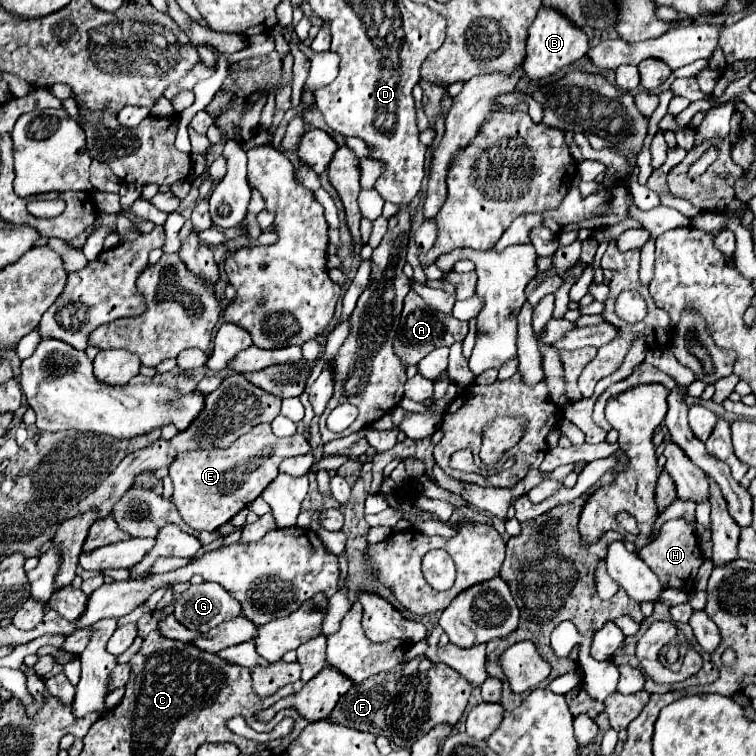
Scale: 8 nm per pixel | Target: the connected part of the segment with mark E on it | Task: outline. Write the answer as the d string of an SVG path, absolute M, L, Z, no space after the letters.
M258 424L226 450L212 448L180 452L170 464L170 478L174 482L174 504L178 506L178 512L188 526L212 532L262 494L262 490L278 476L278 466L284 458L300 456L308 450L310 444L302 434L278 438L272 432L270 424Z

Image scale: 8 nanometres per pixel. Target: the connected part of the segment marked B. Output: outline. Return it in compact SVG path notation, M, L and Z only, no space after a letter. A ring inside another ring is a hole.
M540 8L528 32L530 32L526 44L528 54L524 60L524 76L528 78L528 82L552 76L564 66L580 60L588 52L586 34L580 28L572 28L572 24L568 24L568 20L564 20L564 16L560 16L560 12L556 12L554 8Z

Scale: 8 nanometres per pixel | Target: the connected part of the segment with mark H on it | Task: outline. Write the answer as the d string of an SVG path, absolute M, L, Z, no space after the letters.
M686 518L668 520L660 528L660 534L654 538L654 542L644 546L644 550L638 550L638 554L650 566L650 570L660 578L664 588L680 588L684 592L694 590L694 580L696 580L698 568L702 566L704 558L698 548L696 532L694 532L694 526L690 520L686 520Z

